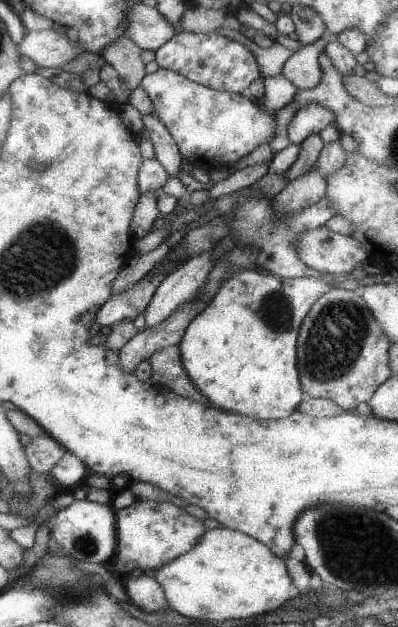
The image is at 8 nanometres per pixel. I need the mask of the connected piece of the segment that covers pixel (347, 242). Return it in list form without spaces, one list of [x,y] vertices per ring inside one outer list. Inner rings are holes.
[[[325,225],[304,232],[298,238],[296,252],[306,266],[316,268],[323,275],[351,273],[357,267],[362,268],[363,264],[369,260],[366,248],[358,240],[350,235],[333,232]]]

